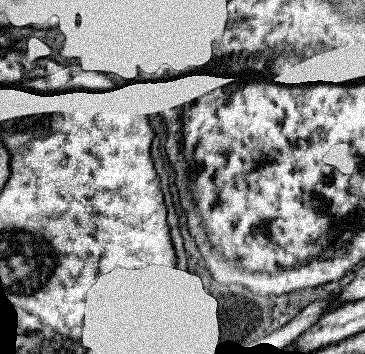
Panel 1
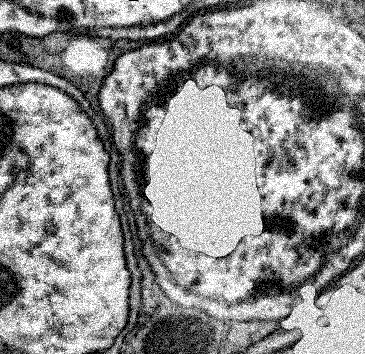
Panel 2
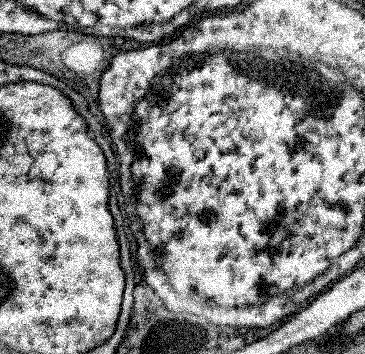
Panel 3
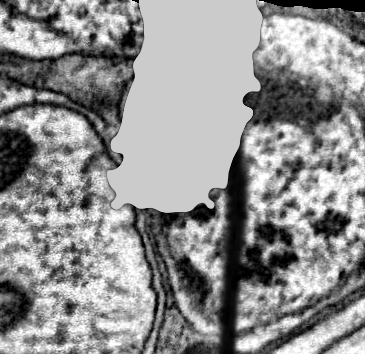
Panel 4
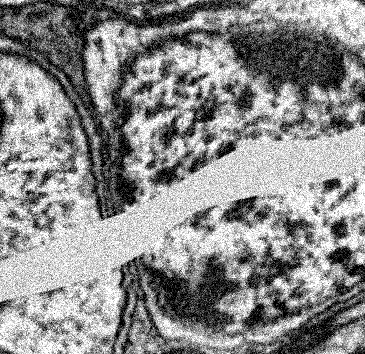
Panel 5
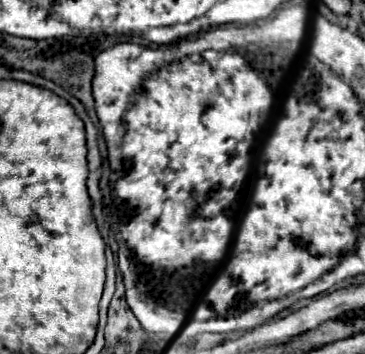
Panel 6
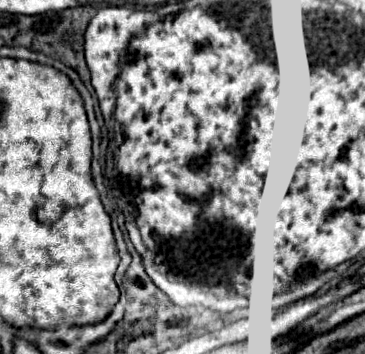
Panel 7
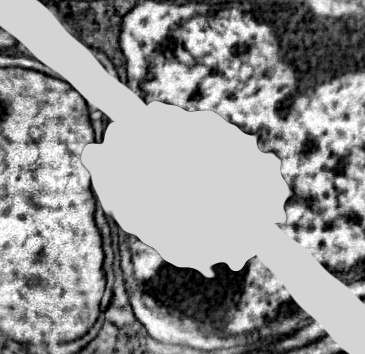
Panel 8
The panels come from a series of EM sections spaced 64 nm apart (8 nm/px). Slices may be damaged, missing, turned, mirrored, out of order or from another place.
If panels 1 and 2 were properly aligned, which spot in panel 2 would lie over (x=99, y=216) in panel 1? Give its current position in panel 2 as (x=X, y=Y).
(x=61, y=240)

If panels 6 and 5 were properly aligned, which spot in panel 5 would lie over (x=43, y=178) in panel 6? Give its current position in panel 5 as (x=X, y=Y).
(x=43, y=164)

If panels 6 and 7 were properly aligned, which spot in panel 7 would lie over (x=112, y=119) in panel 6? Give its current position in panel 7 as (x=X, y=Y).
(x=107, y=88)

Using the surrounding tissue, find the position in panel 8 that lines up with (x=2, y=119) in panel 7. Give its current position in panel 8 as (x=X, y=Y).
(x=12, y=122)

